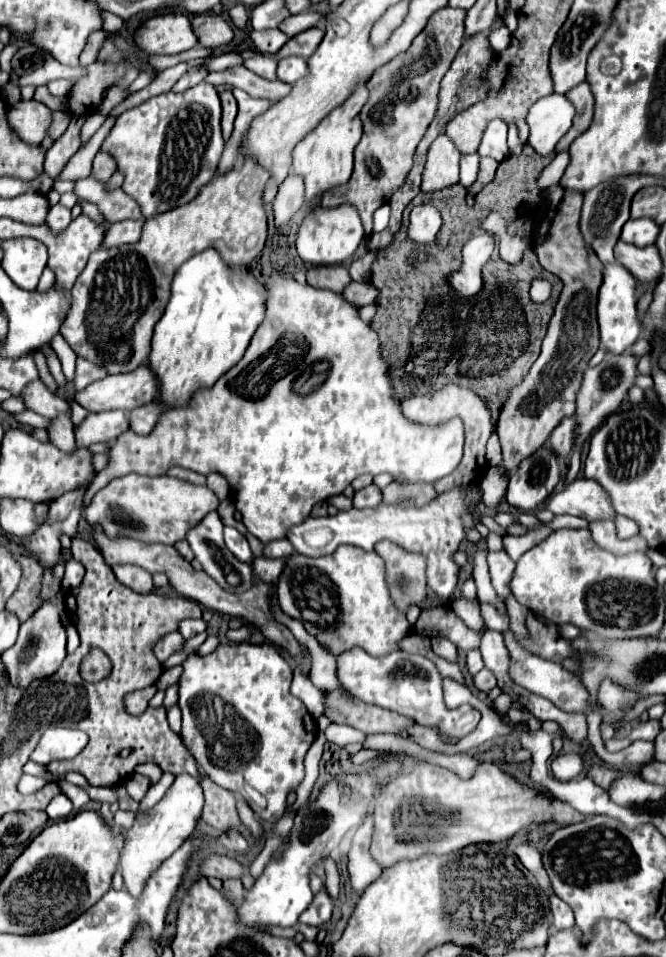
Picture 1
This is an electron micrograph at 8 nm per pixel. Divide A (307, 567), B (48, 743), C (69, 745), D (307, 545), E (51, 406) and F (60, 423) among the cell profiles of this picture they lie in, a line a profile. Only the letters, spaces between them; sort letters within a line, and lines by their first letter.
A
B C
D
E
F

